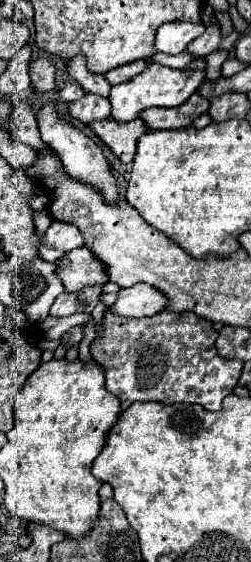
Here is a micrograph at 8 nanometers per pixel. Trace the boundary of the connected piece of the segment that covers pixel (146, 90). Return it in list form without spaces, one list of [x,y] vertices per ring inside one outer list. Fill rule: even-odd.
[[[149,64],[147,70],[143,70],[141,74],[131,78],[129,82],[123,82],[123,84],[117,84],[111,88],[111,96],[109,96],[111,106],[113,106],[111,116],[119,124],[125,124],[125,122],[139,118],[139,114],[147,108],[179,106],[195,92],[195,88],[199,88],[203,78],[205,78],[205,74],[199,70],[173,70],[173,68],[167,68],[161,64]]]

